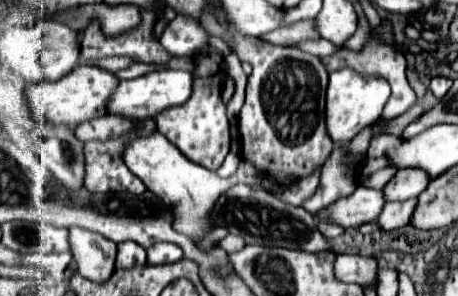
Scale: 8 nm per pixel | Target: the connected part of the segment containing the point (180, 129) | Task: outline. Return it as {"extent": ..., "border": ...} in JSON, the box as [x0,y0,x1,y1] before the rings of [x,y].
{"extent":[156,46,230,170],"border":[[[204,46],[200,54],[192,56],[192,62],[192,96],[184,104],[162,110],[156,116],[156,124],[158,132],[170,138],[170,142],[174,142],[174,146],[178,146],[178,150],[182,150],[182,154],[186,154],[186,158],[190,158],[194,164],[200,164],[208,170],[218,170],[230,150],[230,126],[226,118],[226,106],[222,102],[226,62],[224,56],[212,46]]]}

